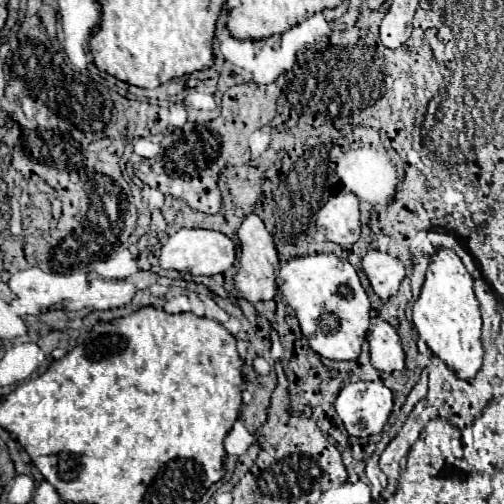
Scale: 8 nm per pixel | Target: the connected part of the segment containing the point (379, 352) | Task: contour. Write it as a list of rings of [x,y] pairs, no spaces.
[[[377,321],[377,325],[371,331],[369,355],[371,365],[377,371],[393,373],[405,369],[405,351],[401,347],[401,339],[397,331],[385,321]]]

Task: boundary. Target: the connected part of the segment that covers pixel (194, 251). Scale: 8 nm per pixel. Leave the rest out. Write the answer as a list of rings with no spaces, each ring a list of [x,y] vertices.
[[[179,229],[169,241],[161,247],[159,265],[163,269],[175,269],[191,275],[217,275],[227,271],[235,261],[235,245],[231,239],[219,231],[207,229]]]

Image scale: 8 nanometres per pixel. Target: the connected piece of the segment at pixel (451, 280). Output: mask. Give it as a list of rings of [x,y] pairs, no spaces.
[[[441,247],[431,255],[425,283],[421,287],[419,299],[413,305],[413,323],[427,347],[439,359],[443,359],[457,373],[457,377],[475,377],[483,359],[481,313],[477,297],[473,293],[473,279],[455,251]]]

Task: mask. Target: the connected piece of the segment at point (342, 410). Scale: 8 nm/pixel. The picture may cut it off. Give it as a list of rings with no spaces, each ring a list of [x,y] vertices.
[[[355,381],[341,389],[335,409],[349,435],[369,437],[383,431],[393,409],[393,395],[383,381]]]

